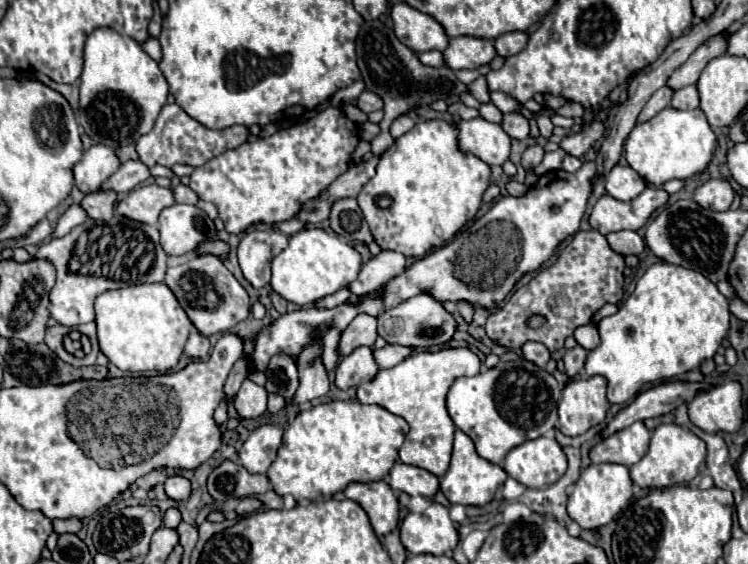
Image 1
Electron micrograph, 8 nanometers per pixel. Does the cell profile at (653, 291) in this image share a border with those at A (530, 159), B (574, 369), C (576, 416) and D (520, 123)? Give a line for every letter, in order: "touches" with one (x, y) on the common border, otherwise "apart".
A: apart
B: touches (584, 363)
C: touches (606, 382)
D: apart

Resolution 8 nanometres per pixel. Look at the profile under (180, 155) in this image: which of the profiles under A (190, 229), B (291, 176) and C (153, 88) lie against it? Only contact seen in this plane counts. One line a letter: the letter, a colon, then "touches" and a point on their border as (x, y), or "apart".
A: apart
B: touches (223, 152)
C: touches (153, 124)

